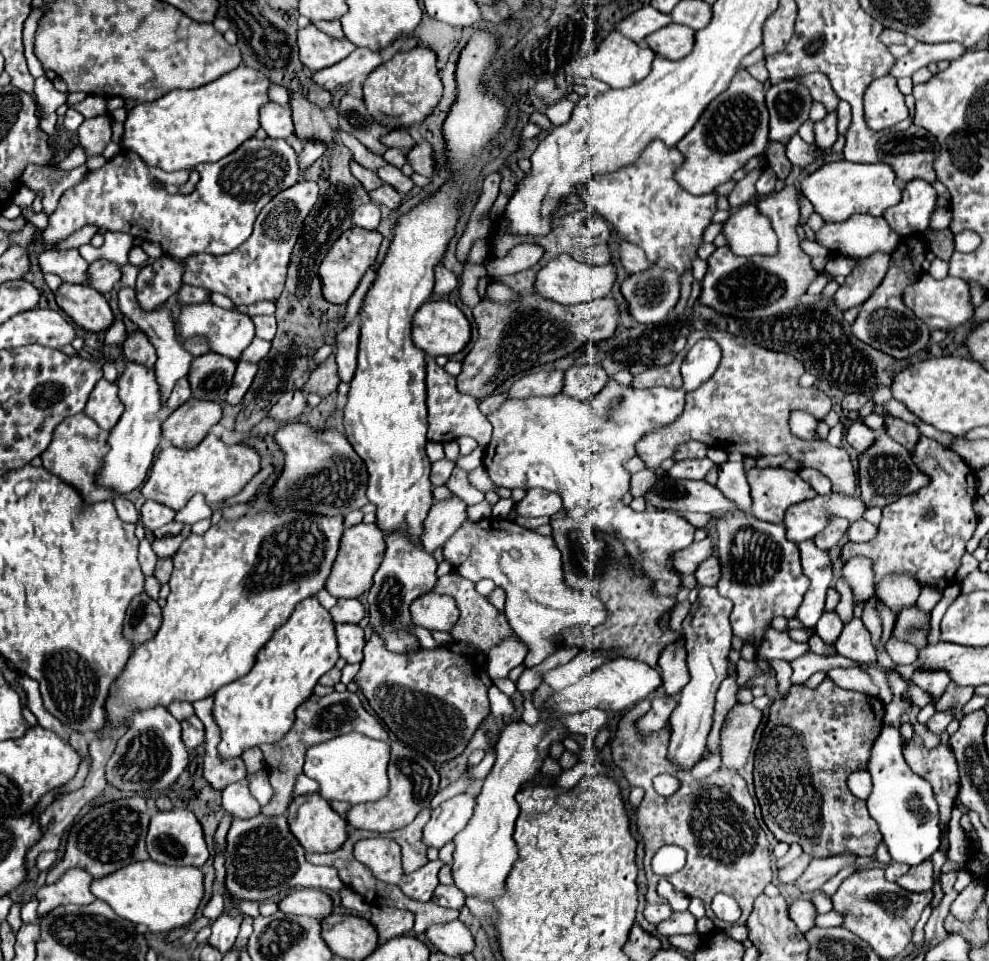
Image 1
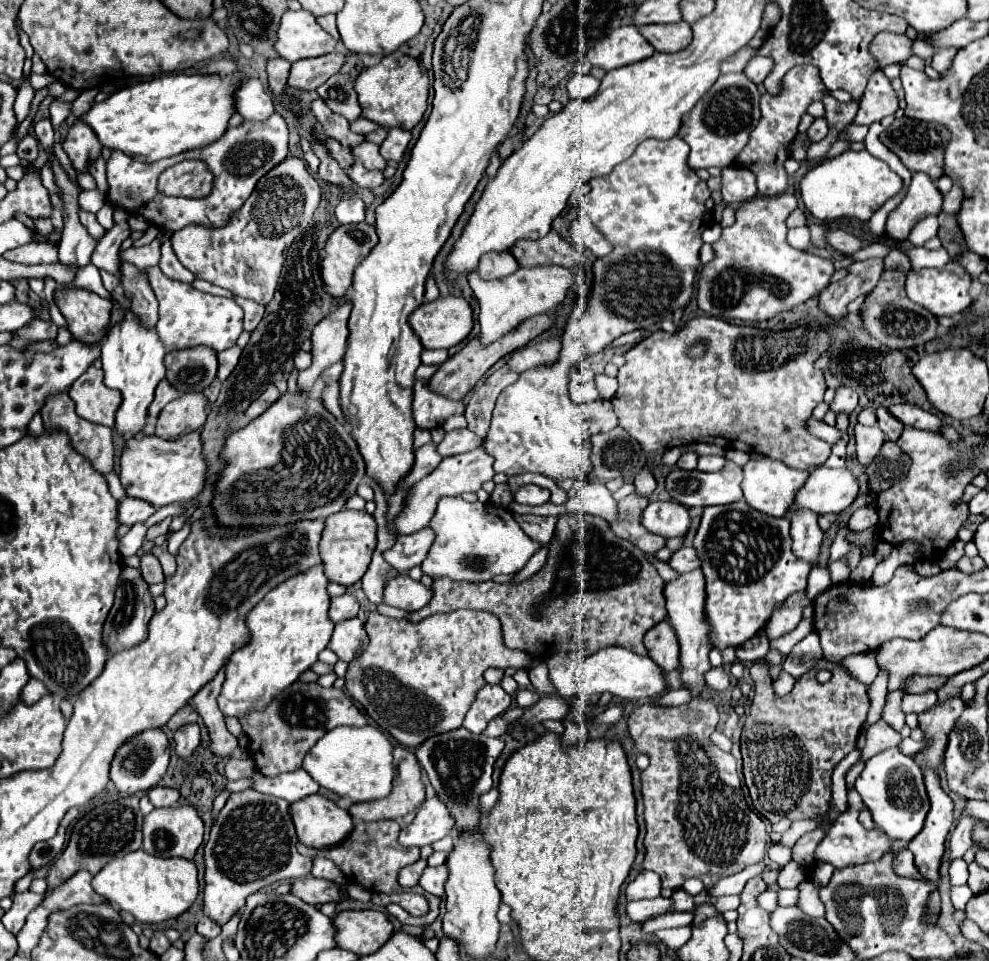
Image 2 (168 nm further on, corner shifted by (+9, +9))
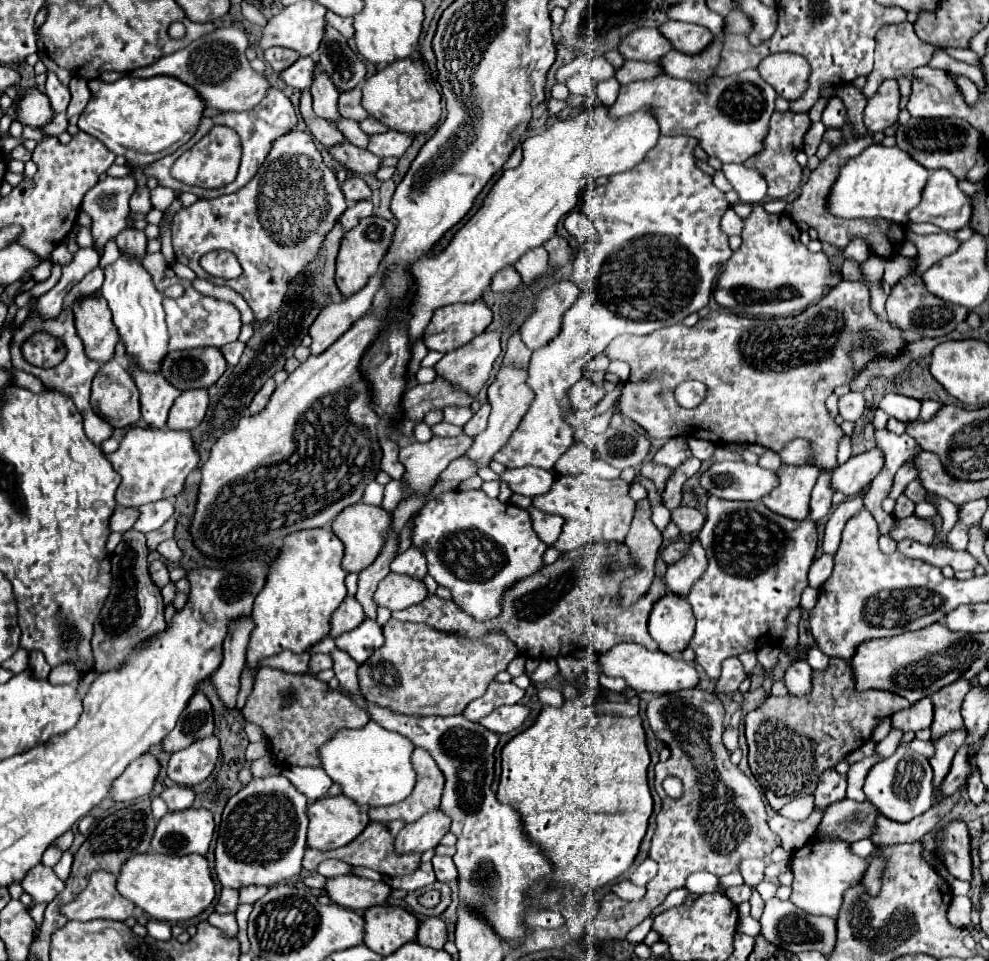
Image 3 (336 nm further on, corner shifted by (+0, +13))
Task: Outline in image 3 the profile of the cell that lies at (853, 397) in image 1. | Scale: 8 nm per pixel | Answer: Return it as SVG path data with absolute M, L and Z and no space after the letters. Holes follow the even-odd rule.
M847 392L845 396L839 398L839 414L843 420L859 420L865 408L865 400L861 392Z

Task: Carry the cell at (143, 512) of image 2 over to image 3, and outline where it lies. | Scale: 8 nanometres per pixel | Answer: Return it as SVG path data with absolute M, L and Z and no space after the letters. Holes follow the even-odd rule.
M117 506L117 510L115 510L113 516L111 516L109 526L111 526L113 532L127 532L127 530L133 528L133 524L135 524L137 518L139 518L139 514L141 514L141 512L139 512L137 508Z

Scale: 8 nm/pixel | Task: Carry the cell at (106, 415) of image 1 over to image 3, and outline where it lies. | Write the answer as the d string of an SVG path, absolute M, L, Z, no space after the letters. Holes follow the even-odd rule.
M115 360L105 362L93 378L93 410L113 428L135 424L139 414L139 392L131 374Z

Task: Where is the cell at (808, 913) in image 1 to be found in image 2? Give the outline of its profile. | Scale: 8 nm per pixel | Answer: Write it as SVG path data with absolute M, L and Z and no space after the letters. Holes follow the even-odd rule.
M768 888L768 890L764 890L756 900L758 900L758 904L766 910L766 912L772 912L772 910L776 910L776 890L774 888Z

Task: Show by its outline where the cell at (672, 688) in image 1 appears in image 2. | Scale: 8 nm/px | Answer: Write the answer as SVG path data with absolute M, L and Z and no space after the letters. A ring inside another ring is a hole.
M662 620L662 624L652 626L644 636L644 646L648 650L648 656L664 670L670 672L678 666L678 638L674 628L668 624L668 620Z

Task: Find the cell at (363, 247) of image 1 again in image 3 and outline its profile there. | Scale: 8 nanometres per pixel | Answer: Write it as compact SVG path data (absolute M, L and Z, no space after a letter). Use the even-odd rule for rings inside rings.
M379 216L363 218L355 228L345 232L339 254L337 254L337 272L335 272L335 282L343 296L357 294L367 284L369 276L379 270L379 262L383 260L383 256L387 254L391 246L393 232L395 232L395 226L389 220Z

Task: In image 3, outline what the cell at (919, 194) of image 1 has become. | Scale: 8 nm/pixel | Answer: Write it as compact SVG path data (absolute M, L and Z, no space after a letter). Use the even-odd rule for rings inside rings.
M933 170L929 174L919 206L909 212L909 222L931 222L945 232L957 232L965 228L969 218L969 196L959 190L955 176L945 170Z

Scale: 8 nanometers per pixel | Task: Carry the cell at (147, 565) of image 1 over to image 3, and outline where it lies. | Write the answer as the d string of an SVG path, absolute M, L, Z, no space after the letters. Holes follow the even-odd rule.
M161 500L161 502L155 502L155 504L147 504L147 506L141 506L141 516L139 516L139 522L135 524L137 532L151 532L151 530L159 530L167 520L169 516L173 516L175 512L175 504L171 500Z

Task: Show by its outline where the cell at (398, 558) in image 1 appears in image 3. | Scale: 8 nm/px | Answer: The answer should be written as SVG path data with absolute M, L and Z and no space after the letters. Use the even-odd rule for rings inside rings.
M501 368L497 374L497 380L489 386L487 396L489 396L489 404L491 404L491 414L487 420L487 428L479 436L475 436L471 448L465 452L465 456L471 462L475 462L477 470L487 468L495 460L495 454L505 448L505 444L509 442L509 436L513 434L513 430L519 426L521 418L525 416L525 412L533 400L533 392L525 384L525 380L527 380L527 370Z

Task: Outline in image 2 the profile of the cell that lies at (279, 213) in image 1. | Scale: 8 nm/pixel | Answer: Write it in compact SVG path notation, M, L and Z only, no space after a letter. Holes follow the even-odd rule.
M286 156L268 176L260 178L252 196L232 214L232 220L228 220L224 228L200 228L200 224L190 224L172 234L172 250L182 266L196 278L266 306L274 296L286 250L312 222L320 196L320 184L310 174L306 162L296 156Z

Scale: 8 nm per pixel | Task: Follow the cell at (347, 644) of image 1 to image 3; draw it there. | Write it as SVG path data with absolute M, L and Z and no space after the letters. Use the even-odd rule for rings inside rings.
M365 618L357 628L337 636L335 644L337 648L345 650L355 662L363 664L373 654L373 650L383 644L383 632L377 620Z

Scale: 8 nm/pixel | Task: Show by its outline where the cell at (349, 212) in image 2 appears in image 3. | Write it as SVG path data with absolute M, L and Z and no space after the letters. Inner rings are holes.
M359 200L359 202L355 202L355 204L349 204L349 208L347 208L347 210L343 212L343 216L341 216L341 224L343 224L345 230L349 230L349 228L357 226L361 218L371 216L371 214L373 214L373 204L371 204L371 200Z

